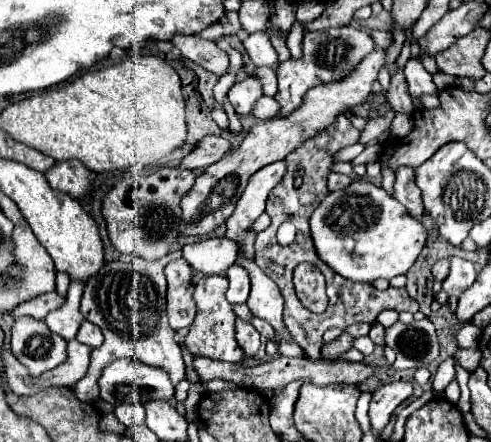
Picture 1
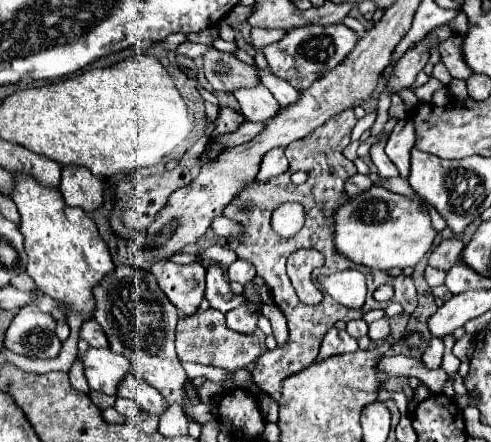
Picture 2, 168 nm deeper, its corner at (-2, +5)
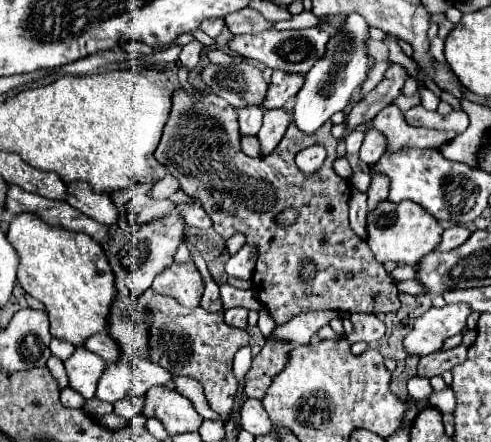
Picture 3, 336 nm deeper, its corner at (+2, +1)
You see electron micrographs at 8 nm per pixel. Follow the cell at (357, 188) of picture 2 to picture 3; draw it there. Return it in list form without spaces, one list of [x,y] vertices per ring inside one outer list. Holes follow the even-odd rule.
[[[352,191],[352,197],[350,197],[350,225],[352,229],[364,239],[364,217],[368,213],[368,203],[366,203],[368,195],[362,193],[362,191]]]

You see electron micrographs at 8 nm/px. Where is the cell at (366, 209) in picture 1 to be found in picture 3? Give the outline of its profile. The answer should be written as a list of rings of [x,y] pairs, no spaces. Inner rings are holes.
[[[386,199],[378,203],[376,209],[368,211],[366,233],[368,233],[366,243],[378,263],[394,261],[402,265],[416,265],[422,257],[426,257],[430,251],[436,249],[436,245],[440,243],[442,229],[438,221],[428,211],[424,211],[418,203],[414,201],[392,203]]]

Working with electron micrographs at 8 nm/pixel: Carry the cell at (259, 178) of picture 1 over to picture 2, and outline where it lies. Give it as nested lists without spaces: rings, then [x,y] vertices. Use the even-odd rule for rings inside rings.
[[[270,149],[262,157],[258,179],[268,181],[268,179],[272,179],[272,177],[276,177],[276,175],[280,175],[284,171],[288,171],[288,161],[284,157],[284,149]]]

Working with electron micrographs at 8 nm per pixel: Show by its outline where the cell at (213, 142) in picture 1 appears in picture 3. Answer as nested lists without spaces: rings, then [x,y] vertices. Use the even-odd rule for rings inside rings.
[[[242,135],[240,139],[242,143],[242,151],[250,157],[258,157],[260,155],[260,149],[258,149],[258,137],[256,135]]]

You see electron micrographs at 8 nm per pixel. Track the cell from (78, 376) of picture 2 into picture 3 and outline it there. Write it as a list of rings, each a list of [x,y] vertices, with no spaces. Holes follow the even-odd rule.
[[[66,387],[61,391],[60,401],[64,407],[82,407],[84,405],[84,397],[76,393],[76,389],[72,387]]]

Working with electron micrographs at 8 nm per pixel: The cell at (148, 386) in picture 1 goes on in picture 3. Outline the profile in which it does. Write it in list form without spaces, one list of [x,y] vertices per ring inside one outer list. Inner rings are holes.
[[[76,347],[72,357],[66,359],[70,387],[76,389],[84,399],[92,399],[96,395],[96,385],[106,367],[108,363],[100,359],[96,353],[90,353],[84,347]]]

